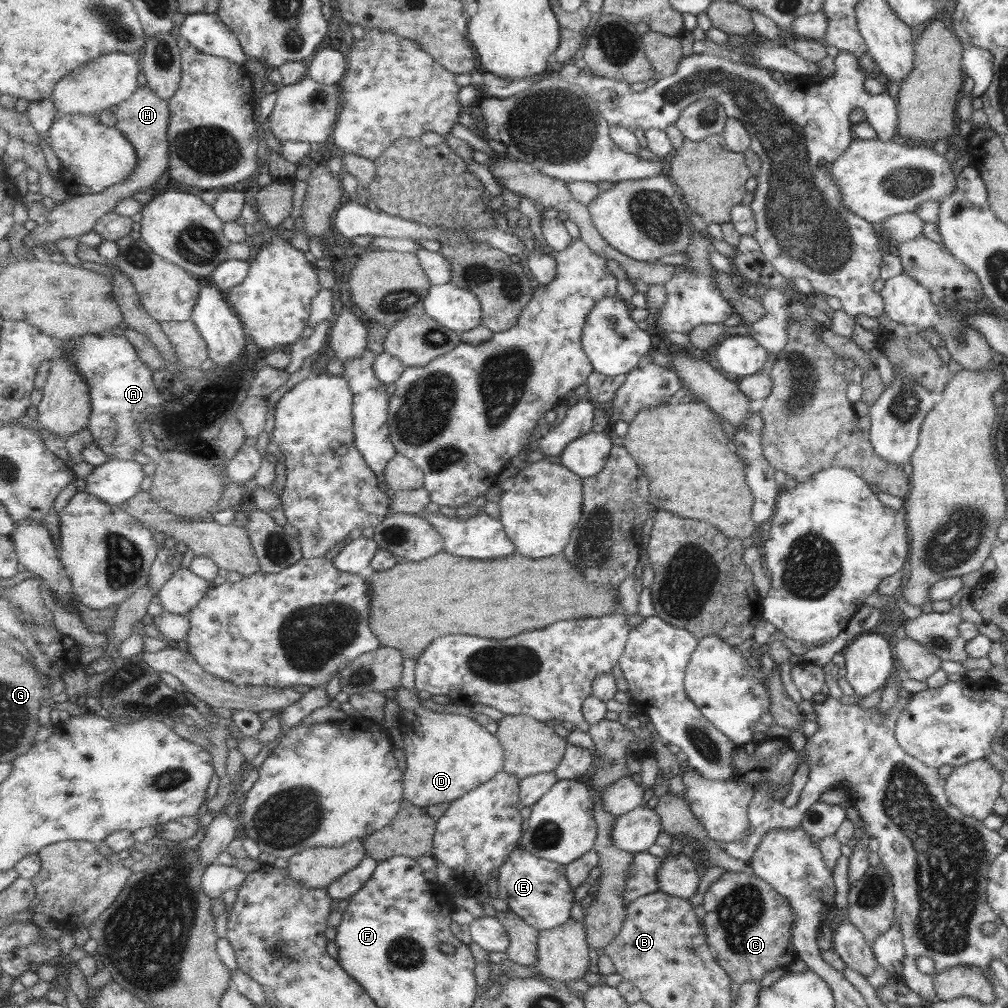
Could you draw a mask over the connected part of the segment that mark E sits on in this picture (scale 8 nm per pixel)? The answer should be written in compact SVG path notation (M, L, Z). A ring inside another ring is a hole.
M519 846L509 853L498 877L497 898L505 901L509 910L519 914L539 930L554 929L571 919L575 892L569 883L567 865L541 858Z

